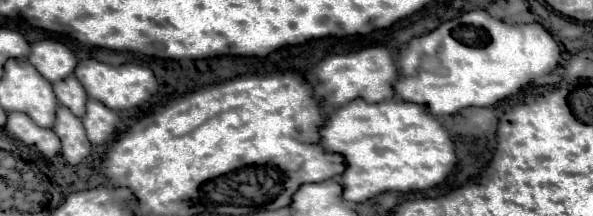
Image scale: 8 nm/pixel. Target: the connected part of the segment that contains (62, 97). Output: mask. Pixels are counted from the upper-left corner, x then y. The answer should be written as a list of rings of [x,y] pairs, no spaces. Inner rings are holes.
[[[70,75],[68,79],[62,79],[60,83],[54,83],[54,93],[56,93],[56,99],[60,105],[68,107],[74,115],[82,117],[84,111],[86,111],[86,101],[88,101],[88,95],[82,87],[82,83]]]

